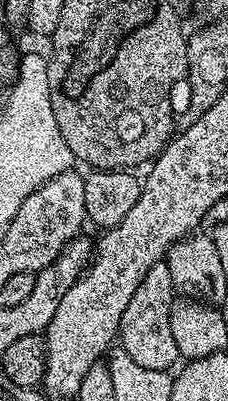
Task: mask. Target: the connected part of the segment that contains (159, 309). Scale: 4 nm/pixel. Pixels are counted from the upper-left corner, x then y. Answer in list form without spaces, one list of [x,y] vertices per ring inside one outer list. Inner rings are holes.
[[[165,260],[152,264],[148,272],[144,272],[144,278],[140,280],[140,286],[128,300],[128,308],[124,308],[124,316],[120,316],[120,328],[118,338],[120,349],[128,352],[136,364],[144,368],[156,368],[169,371],[173,362],[179,361],[176,340],[172,340],[172,320],[170,309],[176,297],[176,287],[172,280],[172,272],[168,272],[168,264]]]

